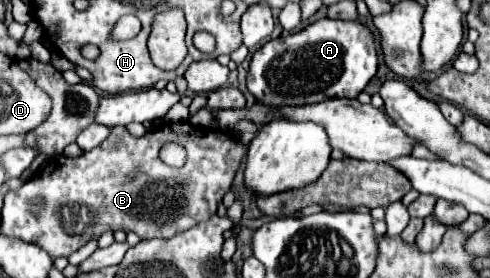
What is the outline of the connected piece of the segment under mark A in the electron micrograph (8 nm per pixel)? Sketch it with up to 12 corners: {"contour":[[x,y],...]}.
{"contour":[[320,19],[262,45],[264,105],[356,99],[378,71],[360,21]]}

